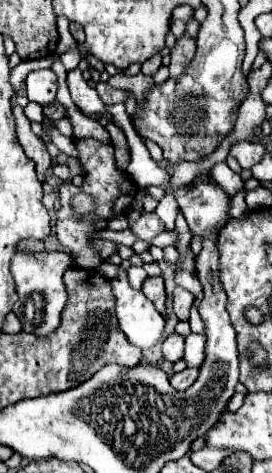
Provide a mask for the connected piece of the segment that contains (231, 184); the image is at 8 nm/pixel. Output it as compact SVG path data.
M218 163L218 165L214 165L212 167L212 179L230 195L230 197L234 197L238 191L242 191L244 189L244 181L242 181L242 177L238 175L238 173L234 173L226 163Z

